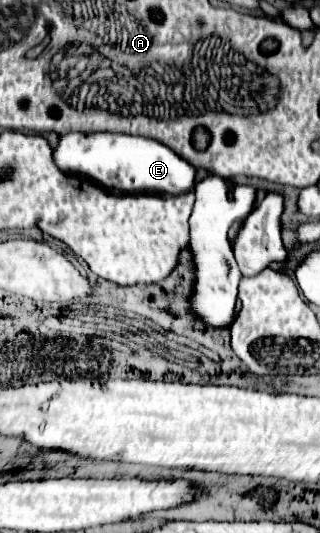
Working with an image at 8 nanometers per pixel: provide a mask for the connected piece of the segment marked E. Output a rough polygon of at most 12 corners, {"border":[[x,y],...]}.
{"border":[[143,136],[59,138],[61,172],[109,190],[181,194],[195,168]]}

